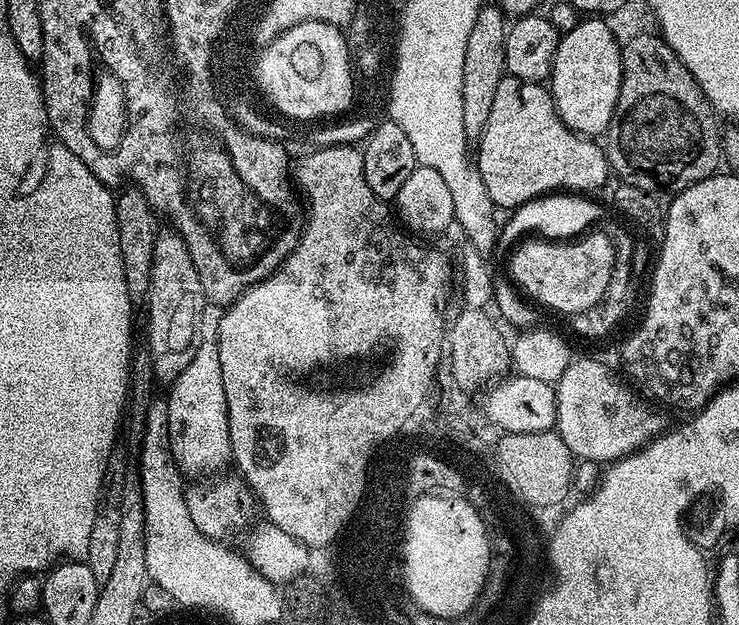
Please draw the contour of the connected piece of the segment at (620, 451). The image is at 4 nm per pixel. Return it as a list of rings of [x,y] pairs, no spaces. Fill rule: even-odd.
[[[573,359],[554,387],[555,431],[560,433],[573,457],[581,461],[615,462],[643,448],[643,438],[660,433],[656,415],[637,403],[630,391],[623,388],[619,375],[615,371],[611,372],[600,360]]]

